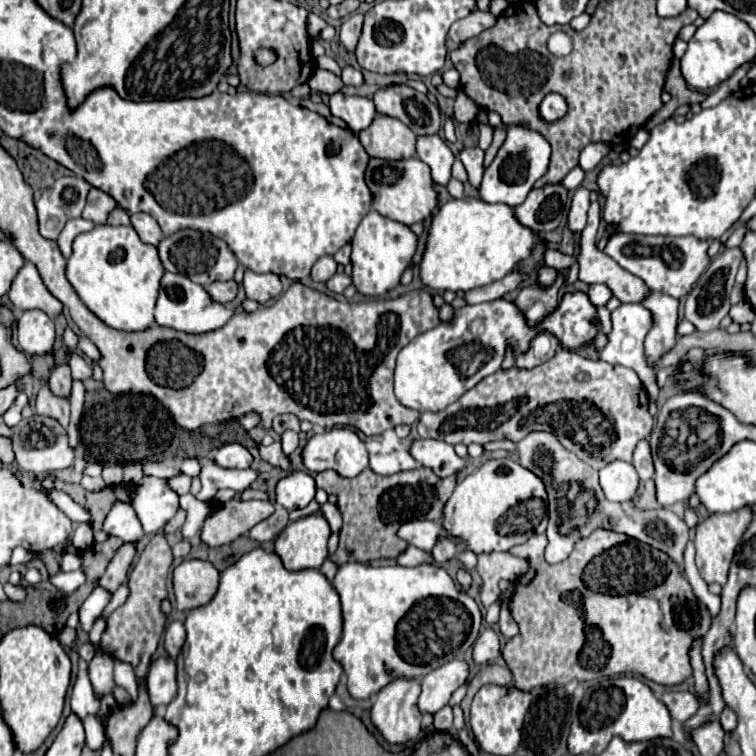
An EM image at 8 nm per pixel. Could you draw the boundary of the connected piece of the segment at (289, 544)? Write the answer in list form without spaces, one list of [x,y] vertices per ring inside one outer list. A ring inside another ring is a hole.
[[[306,516],[290,522],[274,544],[274,554],[280,556],[282,564],[290,572],[320,568],[328,558],[328,536],[330,526],[324,516]]]

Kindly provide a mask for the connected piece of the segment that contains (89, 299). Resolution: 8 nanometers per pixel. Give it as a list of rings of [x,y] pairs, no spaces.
[[[100,224],[92,232],[80,234],[72,250],[66,264],[66,278],[82,302],[104,324],[124,332],[140,332],[156,324],[154,308],[160,292],[160,278],[164,276],[156,246],[144,244],[132,226]]]

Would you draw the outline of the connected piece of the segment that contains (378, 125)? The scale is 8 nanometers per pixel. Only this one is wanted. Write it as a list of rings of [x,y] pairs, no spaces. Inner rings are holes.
[[[378,114],[366,130],[358,132],[358,138],[372,158],[402,160],[416,154],[416,134],[412,134],[412,130],[408,130],[398,118]]]

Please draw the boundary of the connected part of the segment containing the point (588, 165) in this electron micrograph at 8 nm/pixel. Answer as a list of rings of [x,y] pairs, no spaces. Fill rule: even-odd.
[[[592,142],[592,144],[588,144],[582,150],[582,154],[580,154],[580,168],[584,172],[594,170],[608,156],[608,152],[610,152],[610,146],[604,144],[604,142]]]

